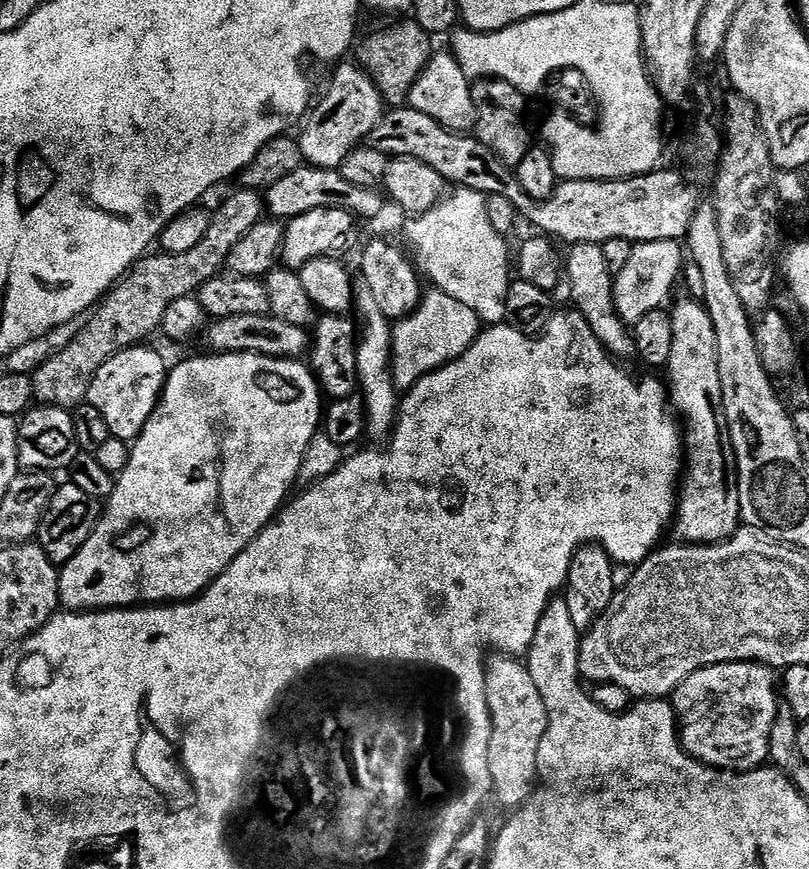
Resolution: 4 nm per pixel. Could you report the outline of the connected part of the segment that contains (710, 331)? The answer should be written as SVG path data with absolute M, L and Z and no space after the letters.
M683 296L673 303L670 310L671 320L676 320L672 333L671 356L666 365L666 387L670 393L675 411L684 415L686 435L683 437L686 449L686 467L682 472L682 483L678 488L678 503L674 513L674 532L677 541L685 544L717 544L720 540L729 540L742 528L742 506L740 505L740 471L736 469L736 451L730 438L728 419L724 413L724 387L719 373L719 363L724 355L722 337L716 318L707 312L701 301Z

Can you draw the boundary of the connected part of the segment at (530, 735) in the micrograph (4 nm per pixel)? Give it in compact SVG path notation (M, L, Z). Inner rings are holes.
M492 654L484 665L486 678L486 702L492 719L490 734L490 778L495 799L500 799L508 810L516 810L532 799L532 793L538 787L538 746L542 746L542 734L546 734L548 711L546 702L542 702L542 694L538 694L538 686L534 678L530 678L530 670L523 659L503 654Z

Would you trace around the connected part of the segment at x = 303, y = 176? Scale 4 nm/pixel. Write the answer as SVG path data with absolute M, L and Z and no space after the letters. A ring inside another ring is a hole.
M303 166L267 188L266 212L269 217L287 222L310 210L329 208L330 210L346 210L364 221L383 214L384 200L386 202L383 191L366 186L354 186L354 182L348 182L346 178L342 178L342 174L337 169Z

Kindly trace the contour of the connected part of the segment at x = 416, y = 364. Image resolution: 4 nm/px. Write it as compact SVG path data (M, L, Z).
M432 290L429 296L427 293L421 299L420 307L391 329L390 364L397 389L411 389L421 376L427 376L466 354L481 331L481 318L469 306L439 290Z

